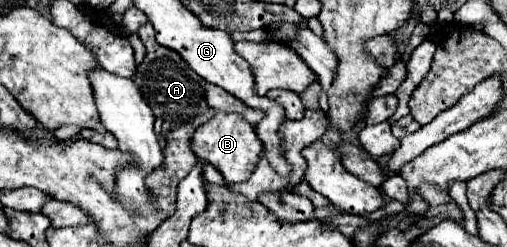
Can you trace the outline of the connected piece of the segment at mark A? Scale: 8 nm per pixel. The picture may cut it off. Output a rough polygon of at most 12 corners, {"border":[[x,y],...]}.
{"border":[[139,34],[133,82],[155,118],[173,126],[211,110],[201,76],[175,50]]}

